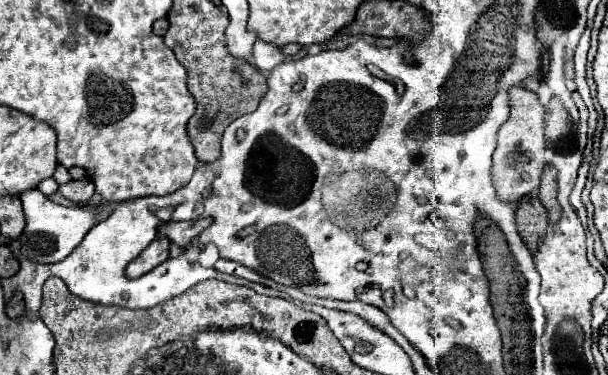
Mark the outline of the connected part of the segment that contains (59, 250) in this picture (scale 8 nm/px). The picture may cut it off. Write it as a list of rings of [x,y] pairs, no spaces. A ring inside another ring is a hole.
[[[26,190],[20,196],[24,204],[24,214],[26,214],[26,228],[20,236],[22,242],[22,254],[34,262],[50,264],[64,260],[88,234],[88,230],[98,224],[98,210],[96,204],[88,206],[60,206],[50,202],[40,190]]]

